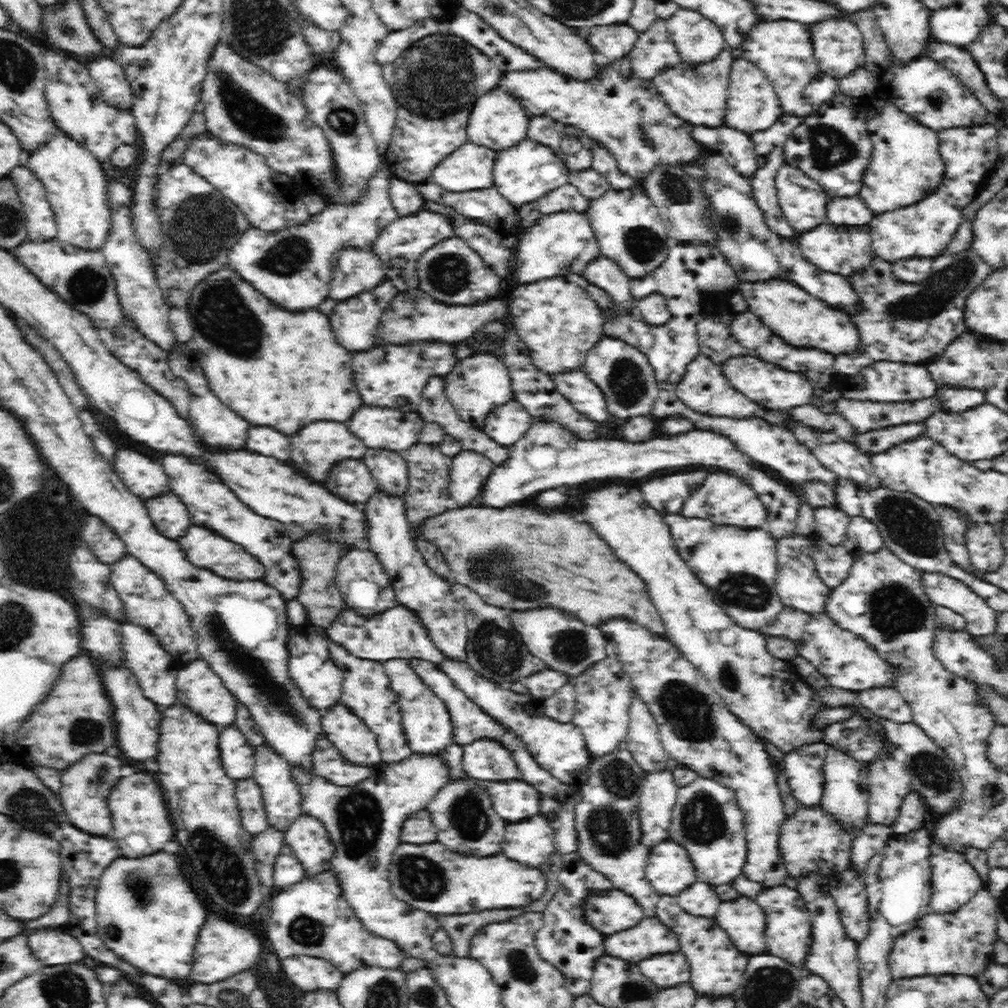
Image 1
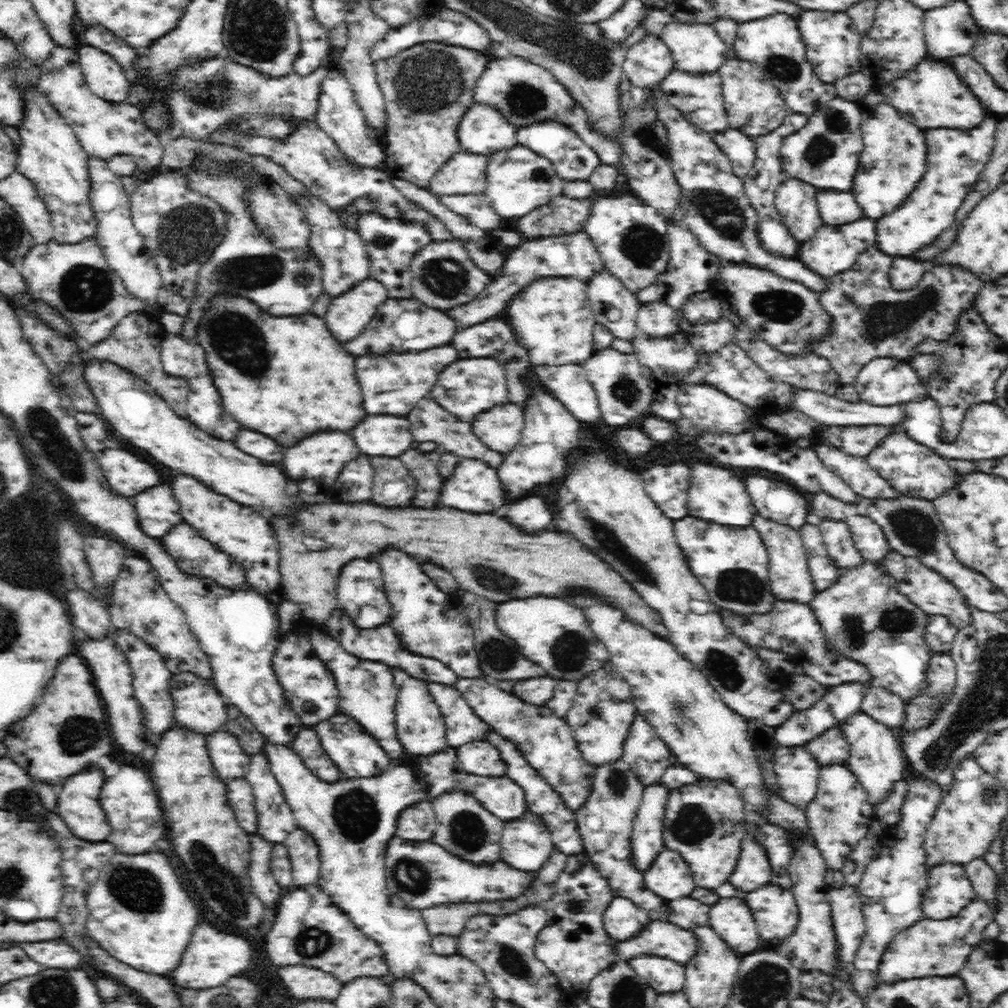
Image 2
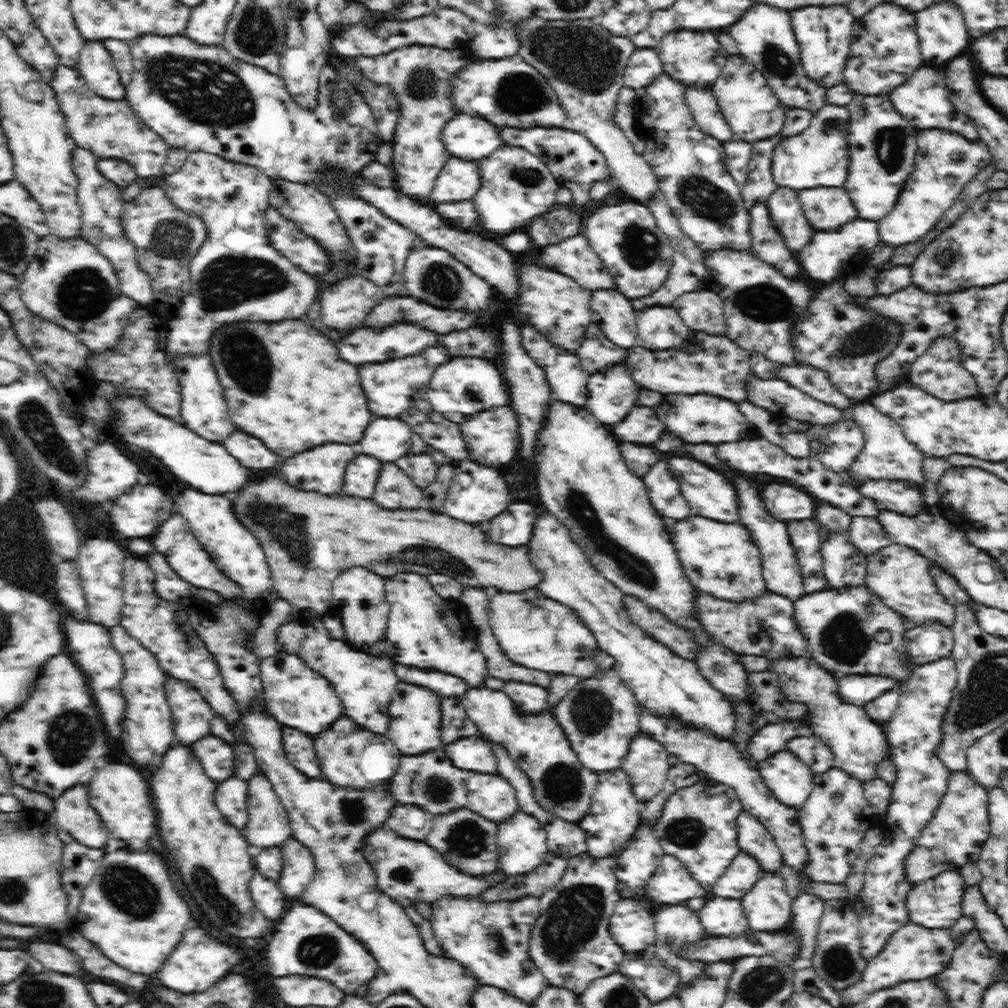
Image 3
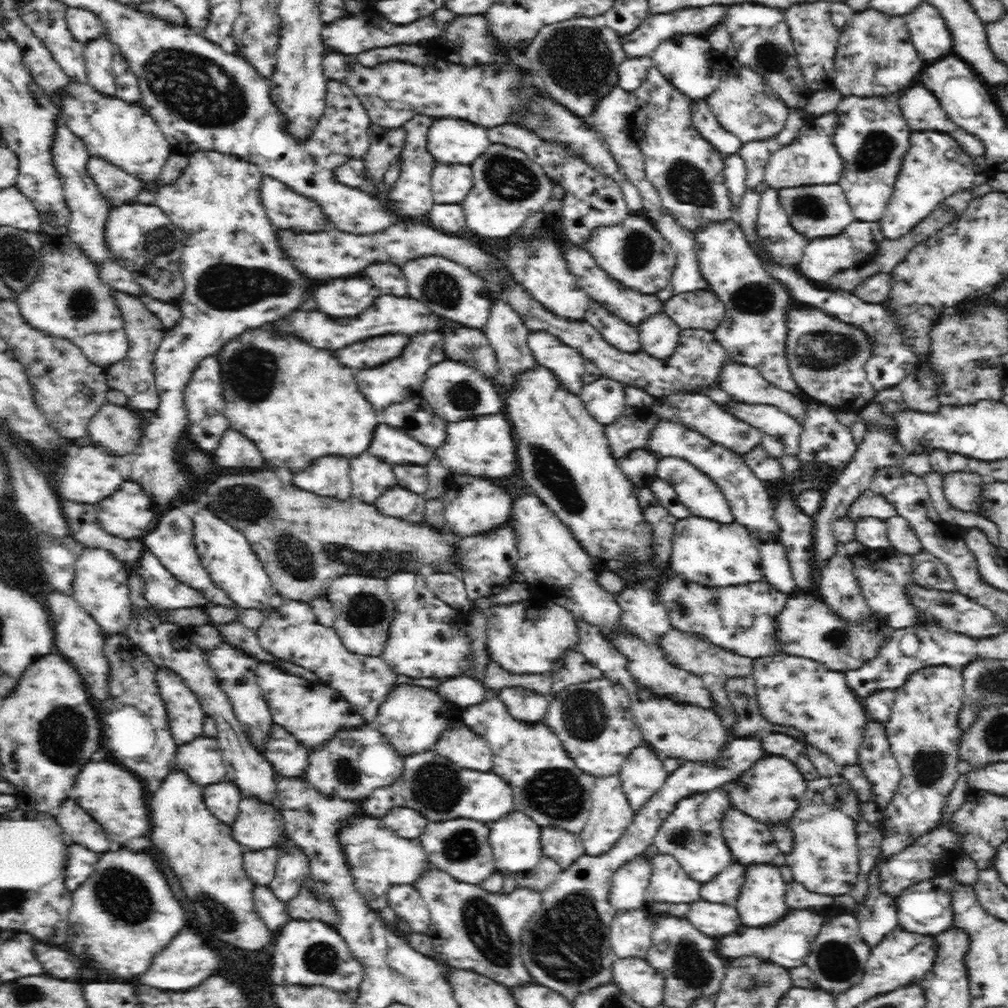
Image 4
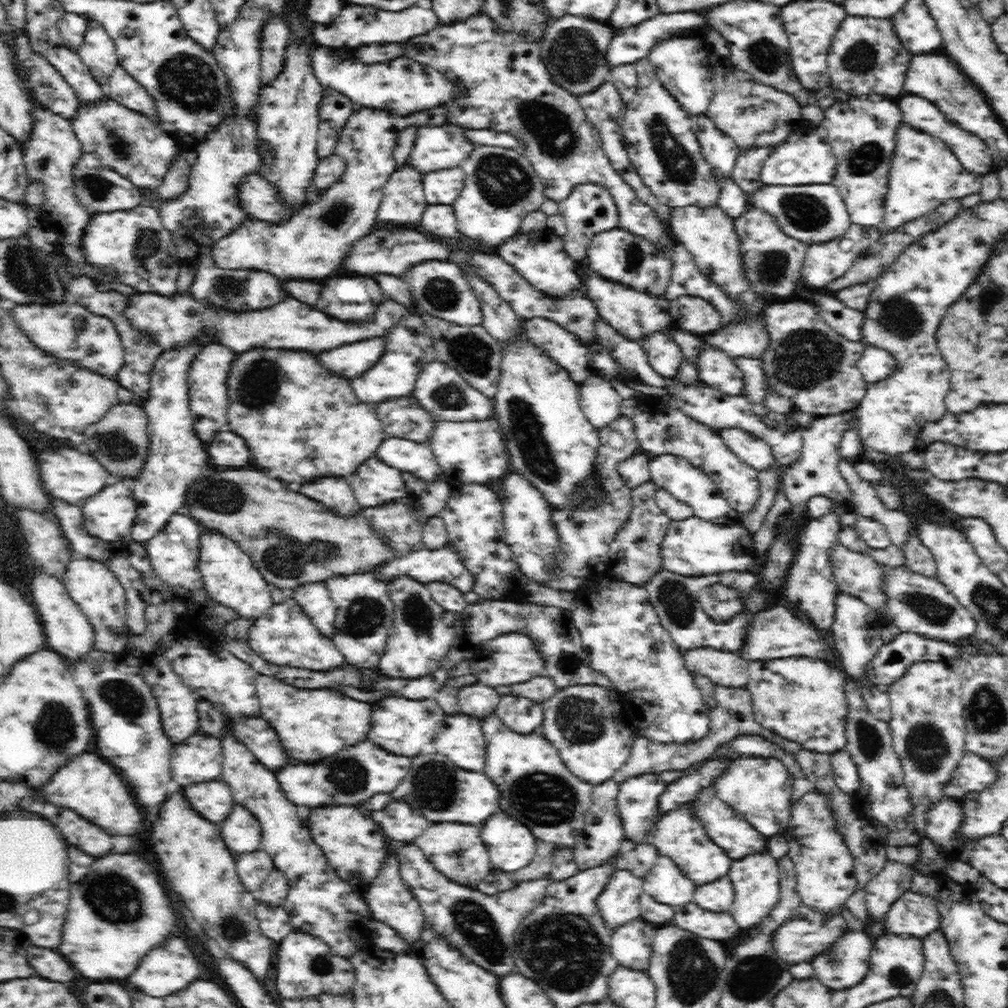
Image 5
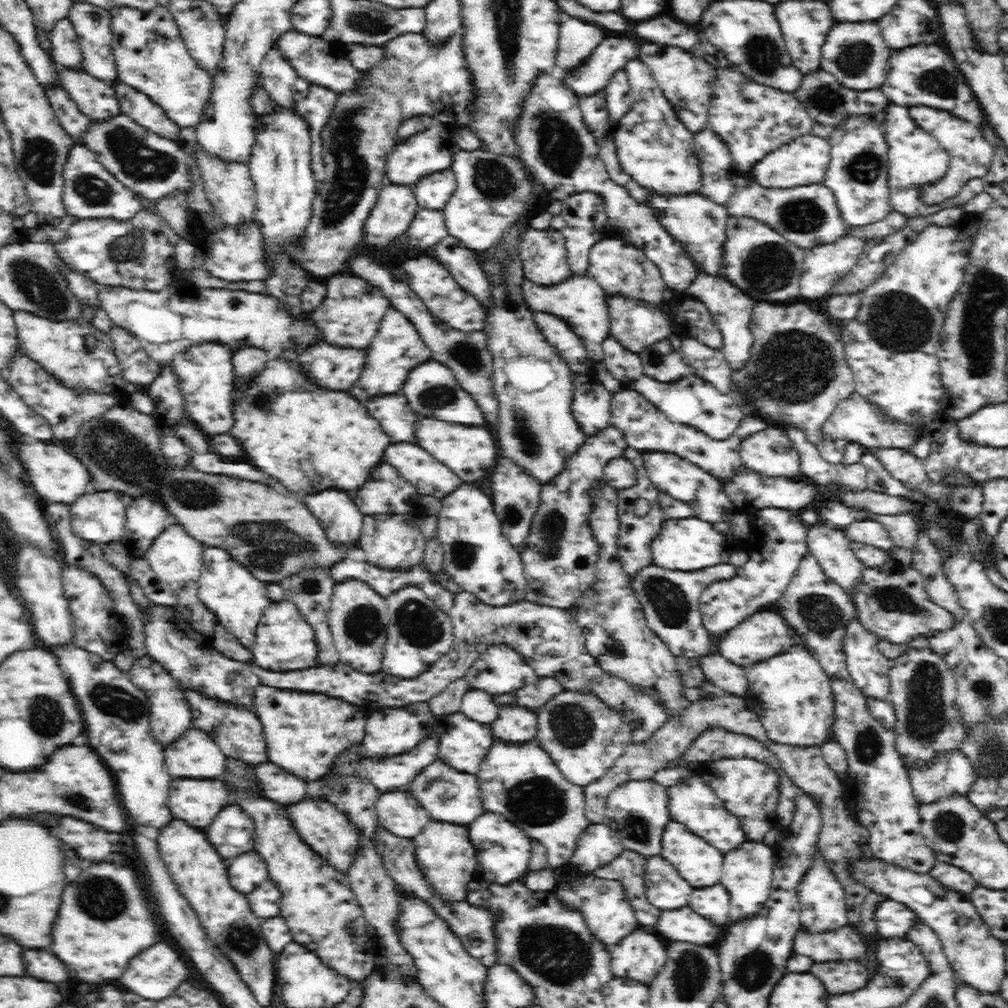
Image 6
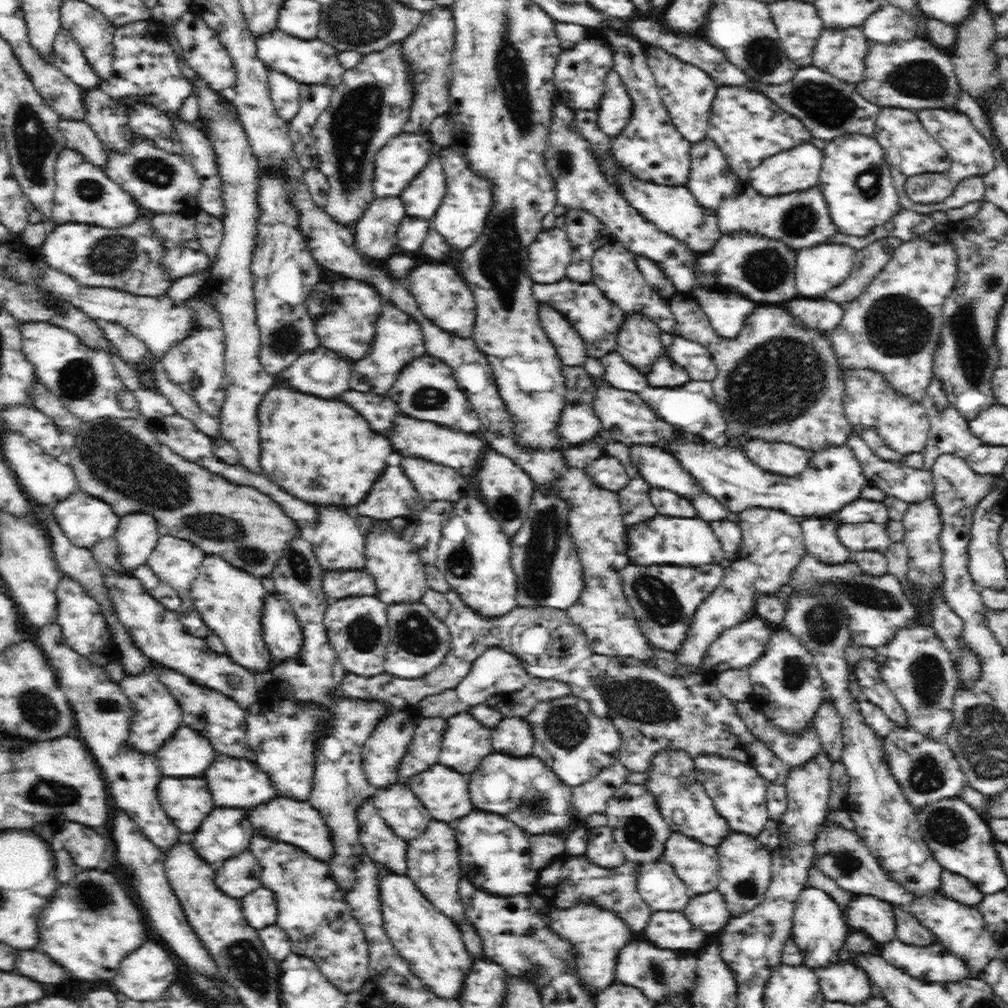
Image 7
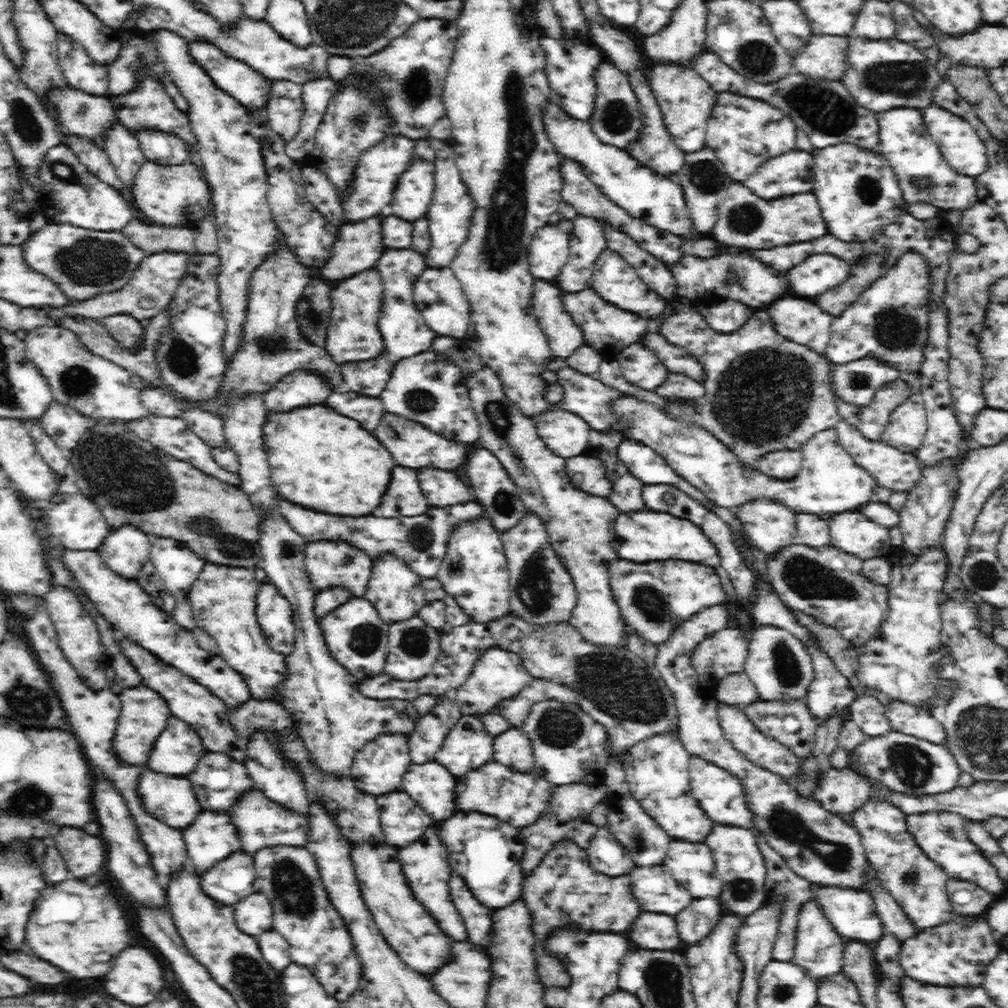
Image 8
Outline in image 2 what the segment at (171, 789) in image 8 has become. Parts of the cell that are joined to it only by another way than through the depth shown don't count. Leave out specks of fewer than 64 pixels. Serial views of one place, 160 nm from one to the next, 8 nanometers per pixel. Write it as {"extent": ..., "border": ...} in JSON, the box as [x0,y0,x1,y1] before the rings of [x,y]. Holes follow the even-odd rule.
{"extent":[226,778,258,834],"border":[[[245,778],[226,779],[228,804],[234,809],[238,823],[250,834],[256,834],[258,830],[258,813],[250,782]]]}

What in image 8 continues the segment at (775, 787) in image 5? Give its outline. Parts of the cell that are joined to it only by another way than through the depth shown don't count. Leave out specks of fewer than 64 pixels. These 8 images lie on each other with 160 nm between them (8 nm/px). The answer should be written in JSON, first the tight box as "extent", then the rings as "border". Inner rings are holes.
{"extent":[688,756,756,829],"border":[[[698,756],[691,758],[688,769],[690,769],[691,786],[695,797],[700,801],[700,807],[707,812],[708,817],[724,826],[755,829],[756,815],[751,809],[751,804],[748,803],[749,795],[739,776]]]}

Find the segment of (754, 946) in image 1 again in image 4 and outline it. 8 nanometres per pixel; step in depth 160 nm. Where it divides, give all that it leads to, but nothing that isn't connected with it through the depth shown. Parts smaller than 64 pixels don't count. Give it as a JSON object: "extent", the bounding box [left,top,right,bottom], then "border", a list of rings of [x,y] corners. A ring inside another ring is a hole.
{"extent":[688,900,742,939],"border":[[[705,900],[690,903],[688,919],[700,932],[715,939],[732,934],[742,926],[735,905],[708,902]]]}

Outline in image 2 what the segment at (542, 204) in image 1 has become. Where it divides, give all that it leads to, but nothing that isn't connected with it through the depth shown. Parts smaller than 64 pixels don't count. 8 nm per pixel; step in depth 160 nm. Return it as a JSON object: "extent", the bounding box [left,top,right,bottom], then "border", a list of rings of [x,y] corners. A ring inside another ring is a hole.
{"extent":[514,193,592,240],"border":[[[561,193],[550,202],[533,208],[532,212],[514,218],[514,230],[532,240],[540,236],[556,236],[558,233],[575,233],[583,228],[591,210],[592,202],[589,199],[568,197]]]}

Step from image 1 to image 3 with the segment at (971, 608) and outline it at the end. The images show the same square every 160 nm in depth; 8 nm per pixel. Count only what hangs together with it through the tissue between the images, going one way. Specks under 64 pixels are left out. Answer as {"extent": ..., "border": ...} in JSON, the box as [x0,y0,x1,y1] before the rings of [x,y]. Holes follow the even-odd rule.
{"extent":[865,543,956,629],"border":[[[892,543],[886,550],[869,556],[865,584],[876,595],[882,597],[884,603],[904,616],[908,629],[928,621],[941,622],[949,627],[956,622],[955,606],[952,606],[951,601],[940,592],[936,585],[935,576],[932,575],[932,564],[913,548]]]}

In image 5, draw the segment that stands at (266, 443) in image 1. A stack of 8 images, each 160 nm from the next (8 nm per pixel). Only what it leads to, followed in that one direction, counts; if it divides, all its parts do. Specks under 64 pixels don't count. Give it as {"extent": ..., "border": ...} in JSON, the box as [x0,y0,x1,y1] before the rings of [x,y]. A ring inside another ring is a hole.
{"extent":[208,429,252,468],"border":[[[228,429],[220,431],[214,436],[214,442],[208,444],[208,456],[210,462],[216,466],[230,466],[230,468],[240,468],[248,466],[252,460],[252,452],[246,446],[244,438]]]}

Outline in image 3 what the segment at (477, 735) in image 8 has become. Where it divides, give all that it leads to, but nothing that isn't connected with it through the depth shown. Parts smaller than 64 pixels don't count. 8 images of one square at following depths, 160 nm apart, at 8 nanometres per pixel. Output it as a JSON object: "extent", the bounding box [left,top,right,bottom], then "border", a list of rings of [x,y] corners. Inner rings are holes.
{"extent":[446,737,500,775],"border":[[[472,737],[458,740],[456,744],[446,746],[448,758],[456,764],[456,768],[482,774],[496,775],[500,770],[488,742]]]}

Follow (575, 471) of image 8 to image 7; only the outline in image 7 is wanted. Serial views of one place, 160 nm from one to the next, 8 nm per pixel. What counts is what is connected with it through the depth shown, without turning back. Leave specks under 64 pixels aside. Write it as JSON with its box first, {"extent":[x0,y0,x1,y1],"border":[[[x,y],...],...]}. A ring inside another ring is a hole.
{"extent":[584,456,630,492],"border":[[[604,456],[590,463],[584,471],[588,473],[602,488],[618,492],[628,486],[630,475],[622,461],[613,456]]]}

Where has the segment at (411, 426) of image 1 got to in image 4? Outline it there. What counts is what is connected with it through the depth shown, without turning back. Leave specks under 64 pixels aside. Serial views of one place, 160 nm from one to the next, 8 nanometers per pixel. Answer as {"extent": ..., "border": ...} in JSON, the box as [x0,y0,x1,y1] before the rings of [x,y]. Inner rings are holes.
{"extent":[367,424,433,466],"border":[[[390,424],[376,426],[370,448],[367,450],[391,465],[408,462],[420,466],[425,466],[432,458],[433,452],[425,444],[416,442],[400,428],[392,428]]]}

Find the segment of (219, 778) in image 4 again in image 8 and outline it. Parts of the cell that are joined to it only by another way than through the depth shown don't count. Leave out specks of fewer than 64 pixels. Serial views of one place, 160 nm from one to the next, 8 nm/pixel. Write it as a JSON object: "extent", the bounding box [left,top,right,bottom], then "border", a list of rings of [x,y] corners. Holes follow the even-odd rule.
{"extent":[148,716,208,776],"border":[[[172,716],[168,728],[156,740],[148,766],[161,775],[188,776],[208,752],[201,737],[182,720]]]}

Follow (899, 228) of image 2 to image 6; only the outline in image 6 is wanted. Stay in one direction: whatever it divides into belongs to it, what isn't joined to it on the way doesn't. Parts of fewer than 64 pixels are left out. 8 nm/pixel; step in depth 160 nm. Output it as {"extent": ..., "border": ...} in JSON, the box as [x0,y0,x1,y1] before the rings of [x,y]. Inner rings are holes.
{"extent":[884,106,985,217],"border":[[[890,106],[884,110],[884,136],[888,143],[888,186],[889,186],[889,205],[891,210],[899,212],[902,216],[925,217],[928,214],[934,214],[943,208],[952,206],[963,206],[965,202],[972,200],[974,196],[982,194],[985,184],[982,179],[973,179],[970,185],[960,188],[959,193],[950,199],[928,204],[923,199],[923,192],[927,187],[934,183],[939,183],[948,174],[951,168],[950,155],[945,148],[927,132],[922,132],[915,122],[910,120],[906,108],[902,106]]]}

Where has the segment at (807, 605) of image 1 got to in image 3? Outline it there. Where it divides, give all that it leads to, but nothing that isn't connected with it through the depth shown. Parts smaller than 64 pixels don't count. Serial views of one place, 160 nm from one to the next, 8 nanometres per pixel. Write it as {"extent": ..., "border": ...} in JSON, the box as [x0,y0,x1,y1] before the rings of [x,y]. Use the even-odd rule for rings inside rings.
{"extent":[734,478,806,600],"border":[[[734,478],[736,491],[739,492],[740,518],[742,525],[750,531],[752,538],[762,554],[763,575],[767,590],[774,594],[785,596],[790,600],[800,600],[806,594],[804,590],[804,577],[800,570],[799,560],[796,556],[796,547],[792,545],[788,534],[787,523],[776,521],[768,514],[768,511],[761,505],[758,488],[744,480],[744,478]]]}

